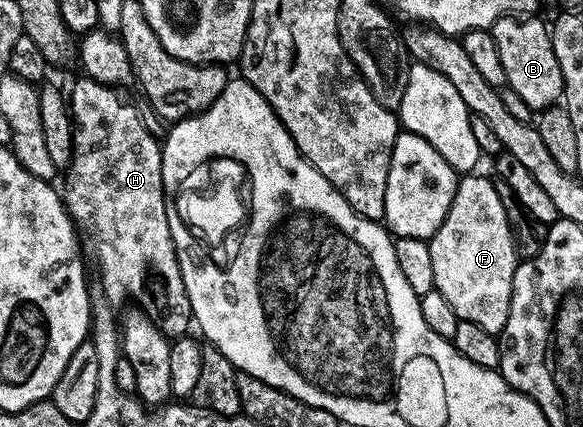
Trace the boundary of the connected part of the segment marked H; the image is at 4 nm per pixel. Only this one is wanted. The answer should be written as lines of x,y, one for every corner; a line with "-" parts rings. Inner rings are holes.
85,75
79,76
79,78
79,81
71,89
68,89
68,108
74,118
76,128
74,130
74,159
70,162
68,172
65,174
65,176
67,175
66,193
64,189
66,211
79,226
87,225
90,228
91,235
94,236
94,257
98,260
98,273
102,276
103,281
101,281
101,284
111,294
123,293
124,296
131,297
134,300
133,304
154,321
156,327
166,338
177,339
187,336
188,329
186,328
192,325
192,314
190,312
190,300
186,291
187,280
180,271
180,263
176,259
176,247
172,243
172,231
169,227
171,210
166,209
166,189
162,186
164,178
162,175
162,146
159,138
156,139
150,134
150,129
142,122
137,107
132,102
125,101
118,94
121,92
115,86
93,81
91,77

